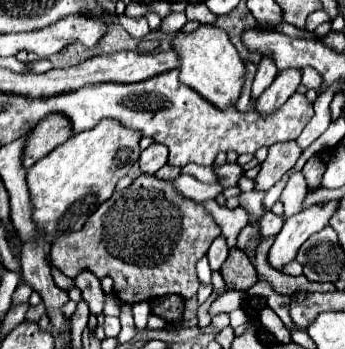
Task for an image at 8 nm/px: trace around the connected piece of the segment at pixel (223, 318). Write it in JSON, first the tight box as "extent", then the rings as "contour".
{"extent":[201,313,229,333],"contour":[[[219,313],[219,315],[215,315],[213,319],[211,319],[211,325],[209,327],[205,327],[205,329],[201,329],[201,333],[219,333],[223,327],[227,327],[229,325],[229,315],[227,313]]]}

